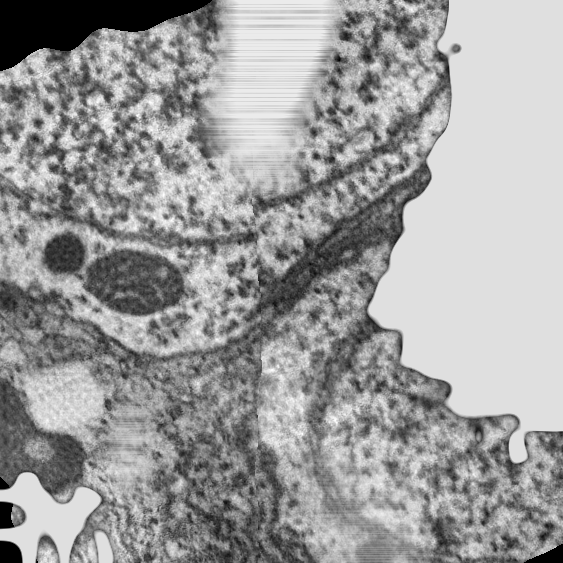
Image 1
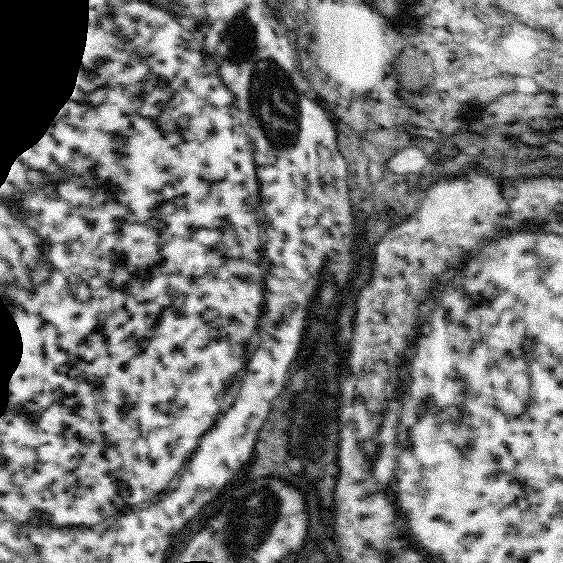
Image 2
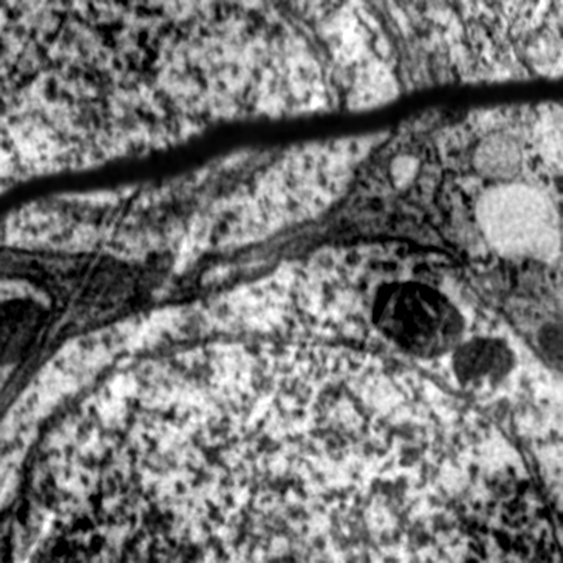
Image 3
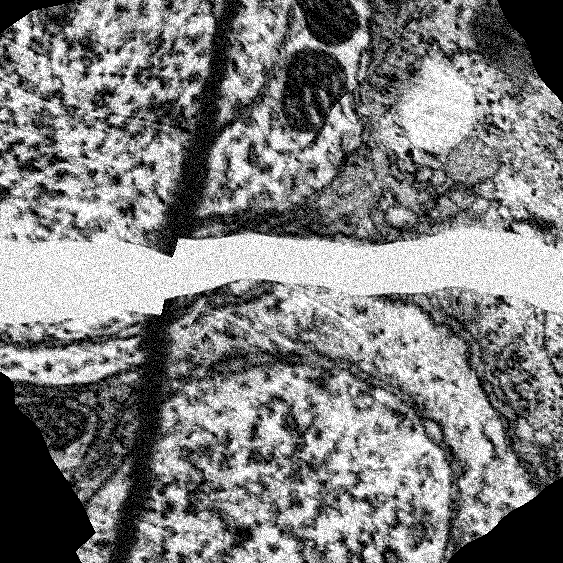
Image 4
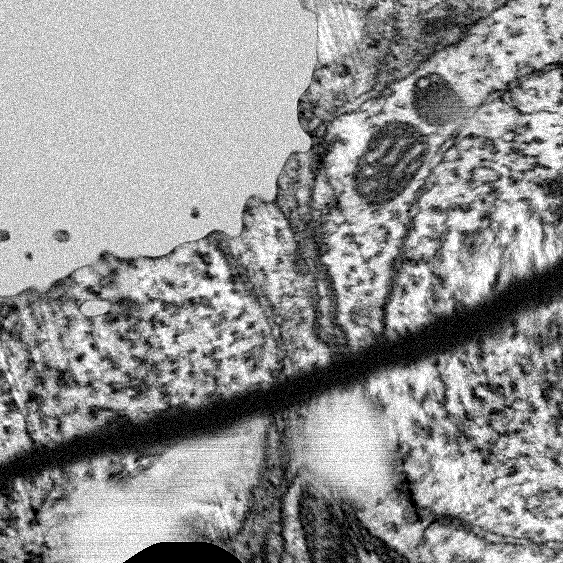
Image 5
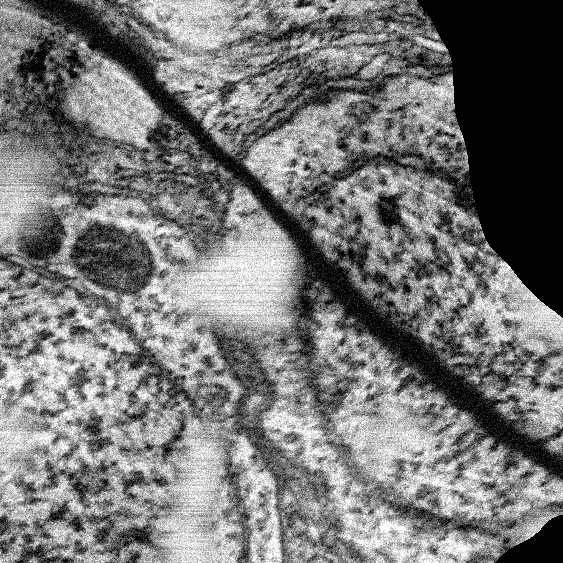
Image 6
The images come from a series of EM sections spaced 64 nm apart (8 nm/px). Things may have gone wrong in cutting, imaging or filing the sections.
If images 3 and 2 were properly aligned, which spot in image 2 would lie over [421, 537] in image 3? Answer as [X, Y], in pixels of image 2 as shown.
[66, 115]

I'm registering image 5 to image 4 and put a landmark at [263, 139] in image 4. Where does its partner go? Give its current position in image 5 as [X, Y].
[370, 229]

